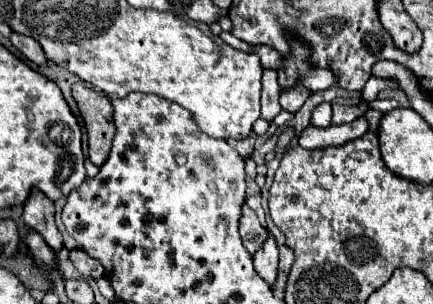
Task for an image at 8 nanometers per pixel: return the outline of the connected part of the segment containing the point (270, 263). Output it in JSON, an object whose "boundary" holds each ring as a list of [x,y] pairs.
{"boundary":[[[273,236],[267,238],[265,246],[253,256],[255,262],[255,270],[257,274],[273,288],[275,280],[277,280],[277,264],[279,264],[279,252],[277,252],[277,242]]]}

